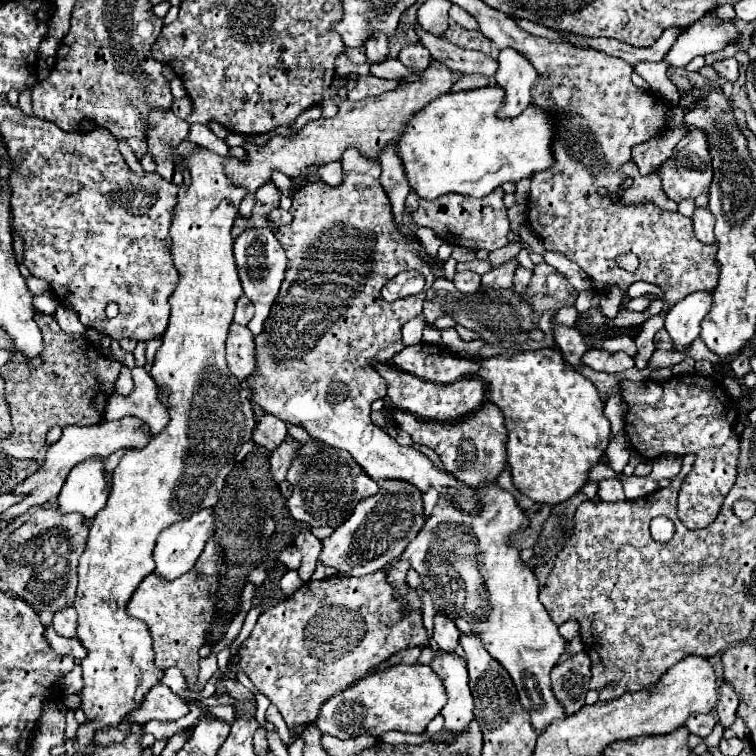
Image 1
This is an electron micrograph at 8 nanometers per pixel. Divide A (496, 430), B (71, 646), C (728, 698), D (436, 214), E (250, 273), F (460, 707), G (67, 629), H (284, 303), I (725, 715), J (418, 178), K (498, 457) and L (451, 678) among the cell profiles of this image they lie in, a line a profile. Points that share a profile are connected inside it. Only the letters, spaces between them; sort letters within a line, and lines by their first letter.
A K
B
C I
D
E
F L
G
H
J

